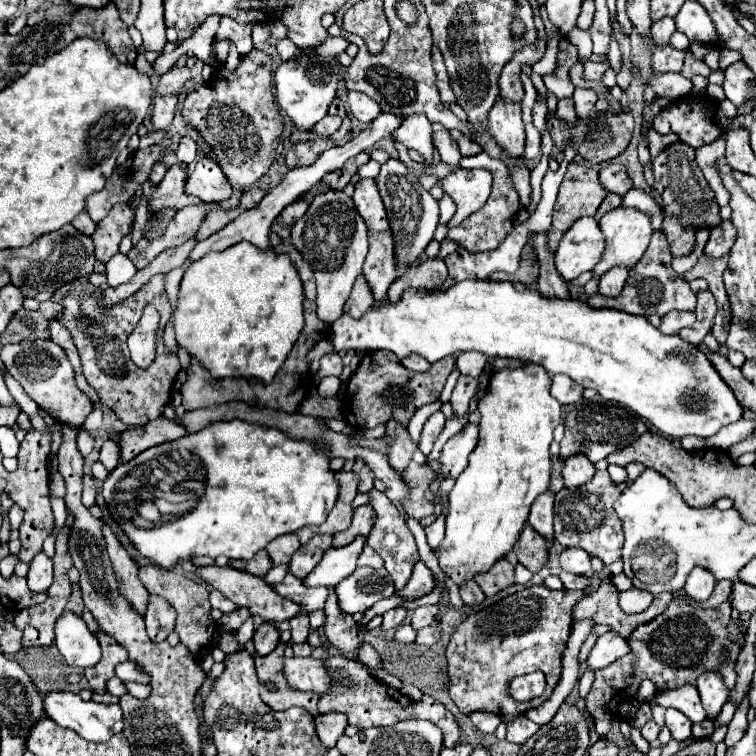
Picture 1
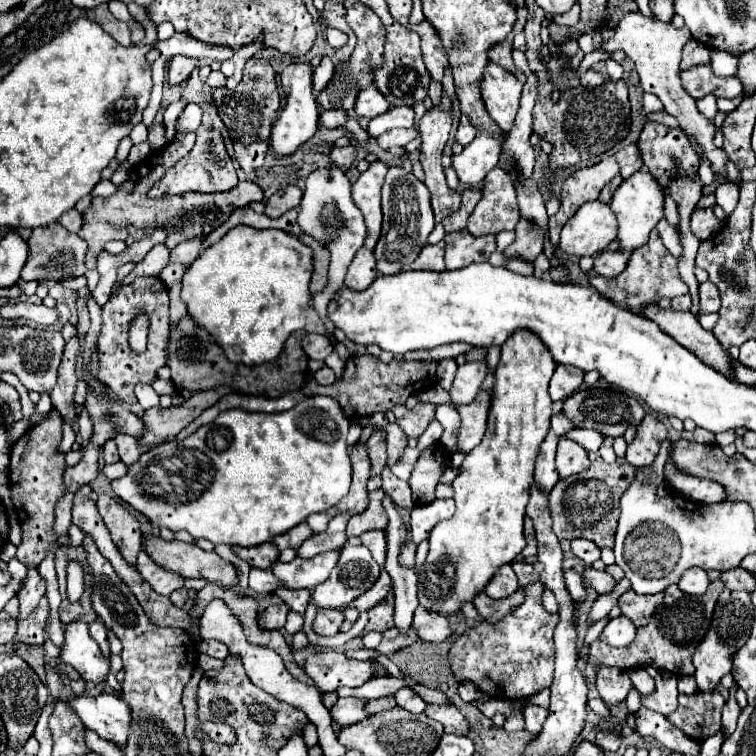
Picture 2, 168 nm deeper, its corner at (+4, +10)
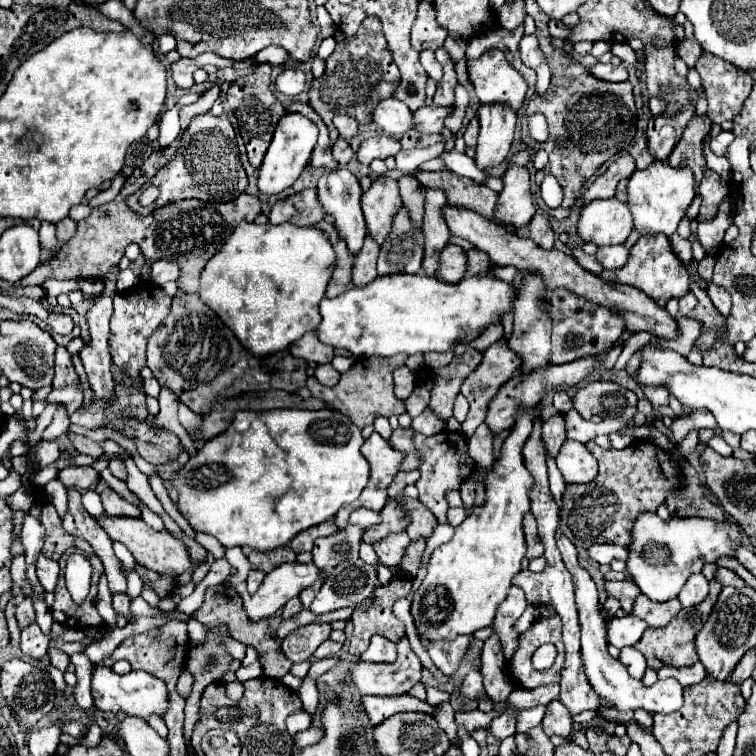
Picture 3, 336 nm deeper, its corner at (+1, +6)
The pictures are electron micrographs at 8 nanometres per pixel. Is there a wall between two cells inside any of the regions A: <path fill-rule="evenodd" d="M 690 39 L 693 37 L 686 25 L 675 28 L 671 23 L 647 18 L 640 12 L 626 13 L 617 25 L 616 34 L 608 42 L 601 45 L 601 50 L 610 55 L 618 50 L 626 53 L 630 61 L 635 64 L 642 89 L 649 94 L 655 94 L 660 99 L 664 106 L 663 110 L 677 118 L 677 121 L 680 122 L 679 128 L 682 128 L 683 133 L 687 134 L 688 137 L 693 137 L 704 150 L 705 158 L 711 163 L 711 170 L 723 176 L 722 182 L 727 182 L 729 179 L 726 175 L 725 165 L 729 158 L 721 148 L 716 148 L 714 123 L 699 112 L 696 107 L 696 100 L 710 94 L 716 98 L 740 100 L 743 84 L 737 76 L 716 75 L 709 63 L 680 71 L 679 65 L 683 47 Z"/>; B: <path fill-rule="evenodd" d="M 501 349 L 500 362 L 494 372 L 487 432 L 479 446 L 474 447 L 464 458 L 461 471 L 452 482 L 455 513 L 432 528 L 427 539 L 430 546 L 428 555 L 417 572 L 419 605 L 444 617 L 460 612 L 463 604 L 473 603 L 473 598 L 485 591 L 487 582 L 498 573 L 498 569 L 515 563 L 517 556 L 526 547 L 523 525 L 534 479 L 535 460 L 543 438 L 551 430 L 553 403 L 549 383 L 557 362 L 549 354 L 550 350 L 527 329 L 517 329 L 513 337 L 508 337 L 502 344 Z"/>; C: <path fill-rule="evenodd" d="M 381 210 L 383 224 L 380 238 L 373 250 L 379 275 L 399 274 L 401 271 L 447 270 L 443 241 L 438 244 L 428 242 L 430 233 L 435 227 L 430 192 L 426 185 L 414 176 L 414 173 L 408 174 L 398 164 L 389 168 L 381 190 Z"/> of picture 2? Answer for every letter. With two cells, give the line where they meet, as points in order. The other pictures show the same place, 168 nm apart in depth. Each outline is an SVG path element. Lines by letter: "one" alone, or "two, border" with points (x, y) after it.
A: two, border (681, 71), (679, 73), (681, 85), (695, 100)
B: one
C: two, border (428, 244), (409, 264), (402, 268), (403, 270)

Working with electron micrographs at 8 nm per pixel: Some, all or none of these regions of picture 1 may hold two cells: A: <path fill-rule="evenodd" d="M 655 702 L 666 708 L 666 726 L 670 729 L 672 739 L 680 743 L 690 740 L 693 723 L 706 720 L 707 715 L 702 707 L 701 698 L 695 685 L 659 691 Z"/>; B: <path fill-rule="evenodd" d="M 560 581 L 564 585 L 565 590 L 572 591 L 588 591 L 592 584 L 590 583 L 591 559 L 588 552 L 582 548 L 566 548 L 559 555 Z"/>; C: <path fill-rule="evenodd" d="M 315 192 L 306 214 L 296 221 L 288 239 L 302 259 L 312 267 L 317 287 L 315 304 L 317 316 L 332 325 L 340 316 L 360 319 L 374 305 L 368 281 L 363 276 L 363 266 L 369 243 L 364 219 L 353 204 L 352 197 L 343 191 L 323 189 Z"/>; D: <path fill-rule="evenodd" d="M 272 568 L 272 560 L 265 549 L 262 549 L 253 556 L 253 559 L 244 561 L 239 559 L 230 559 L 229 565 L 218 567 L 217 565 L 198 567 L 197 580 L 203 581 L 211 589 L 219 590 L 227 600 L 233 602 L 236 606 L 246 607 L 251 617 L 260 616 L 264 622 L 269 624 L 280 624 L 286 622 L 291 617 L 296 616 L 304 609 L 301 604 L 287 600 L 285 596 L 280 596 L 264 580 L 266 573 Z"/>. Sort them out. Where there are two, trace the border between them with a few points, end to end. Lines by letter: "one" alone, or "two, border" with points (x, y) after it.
A: two, border (666, 708), (675, 707), (693, 722)
B: two, border (562, 571), (576, 573), (589, 574)
C: two, border (362, 275), (353, 282), (350, 293), (343, 303), (343, 314)
D: two, border (228, 565), (246, 571), (263, 578)

